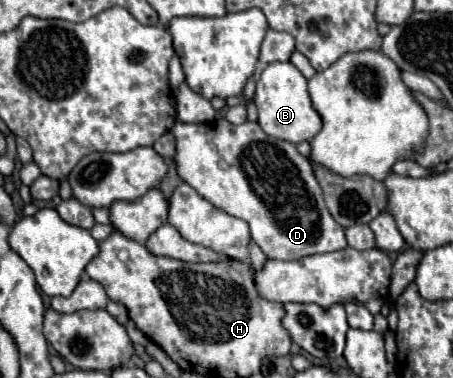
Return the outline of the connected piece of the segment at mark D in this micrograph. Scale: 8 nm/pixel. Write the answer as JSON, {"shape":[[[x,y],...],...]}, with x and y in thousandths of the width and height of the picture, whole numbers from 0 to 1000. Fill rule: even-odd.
{"shape":[[[481,312],[459,328],[406,328],[393,317],[380,339],[380,354],[389,360],[389,439],[397,471],[481,556],[543,582],[552,593],[556,635],[578,656],[592,683],[662,688],[684,672],[764,656],[759,603],[737,587],[715,540],[711,497],[693,471],[689,429],[667,413],[645,376],[587,360],[570,323],[543,317],[539,328],[521,333],[508,328],[499,312]]]}

